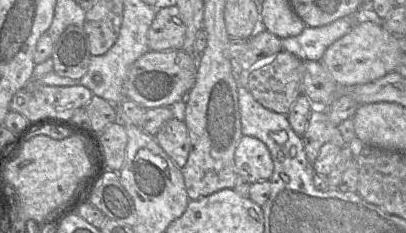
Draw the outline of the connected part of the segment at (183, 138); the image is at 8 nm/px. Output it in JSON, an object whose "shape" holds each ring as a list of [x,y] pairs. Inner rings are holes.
{"shape":[[[173,117],[162,125],[154,137],[177,167],[183,168],[190,151],[190,139],[185,123]]]}

